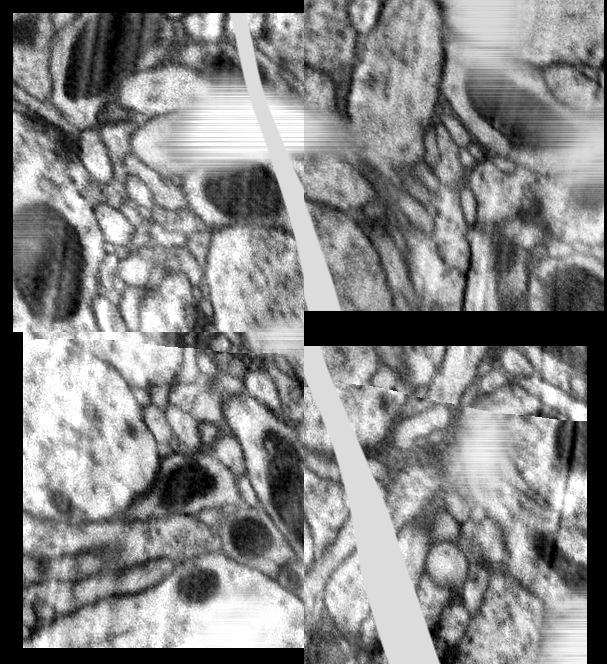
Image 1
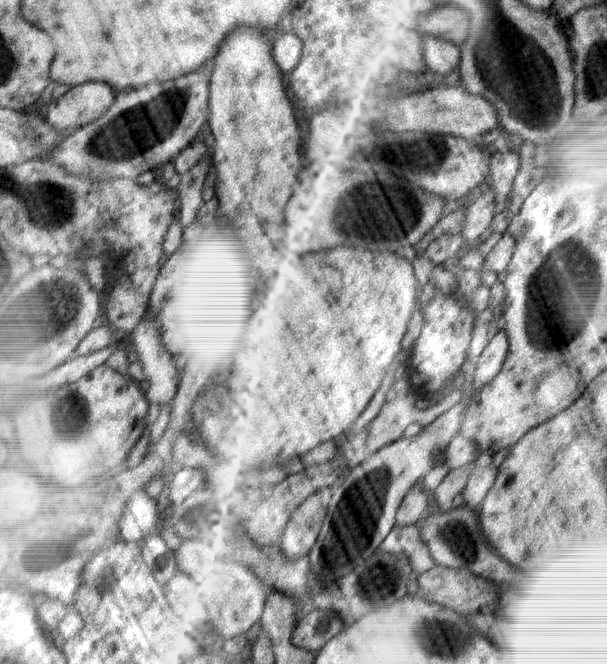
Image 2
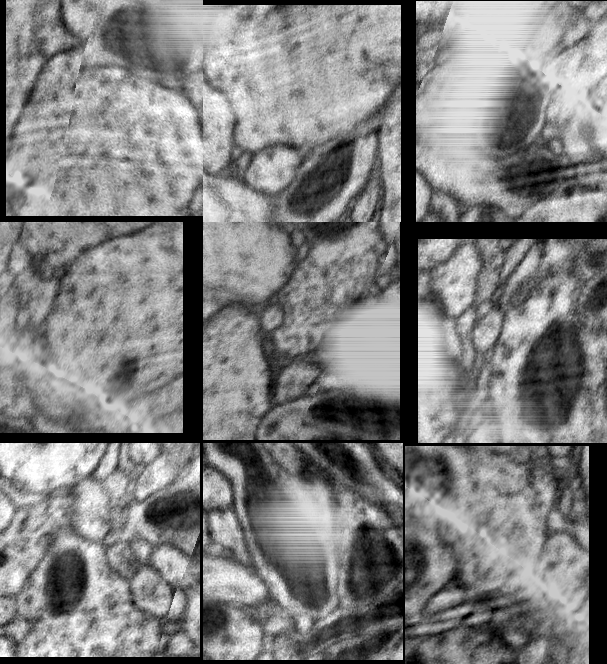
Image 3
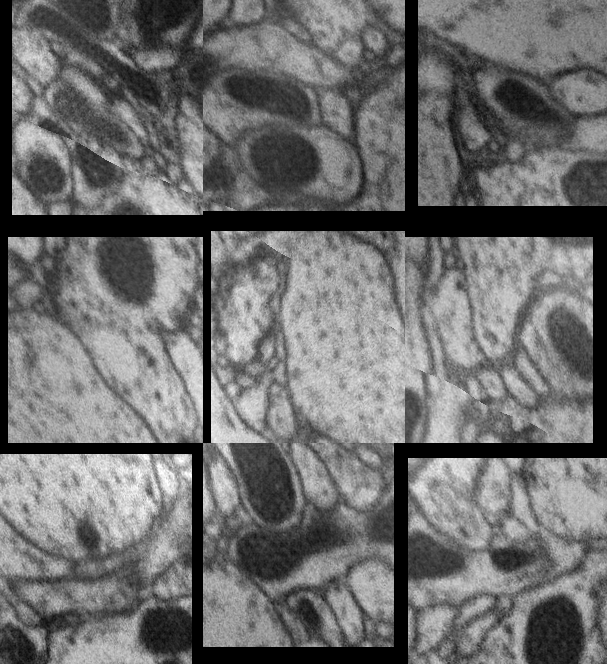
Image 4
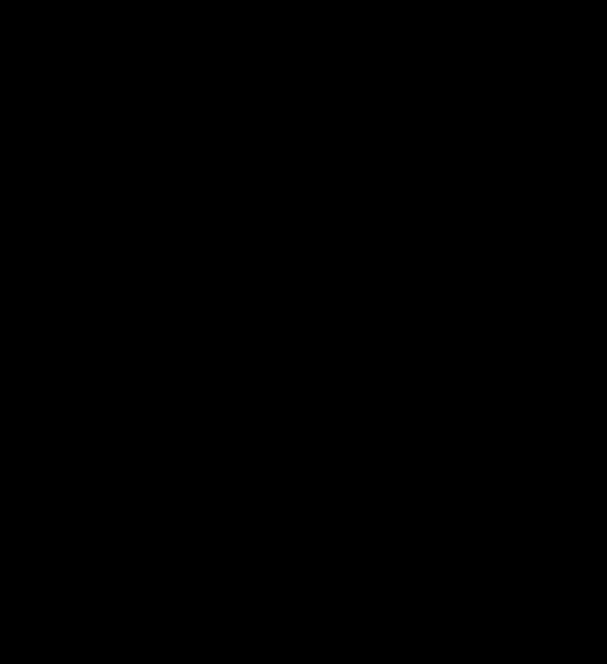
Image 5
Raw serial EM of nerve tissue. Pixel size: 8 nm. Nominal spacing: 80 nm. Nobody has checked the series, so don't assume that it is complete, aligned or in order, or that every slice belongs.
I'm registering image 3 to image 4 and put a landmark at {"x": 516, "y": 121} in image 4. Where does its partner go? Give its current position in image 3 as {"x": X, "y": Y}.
{"x": 332, "y": 198}

